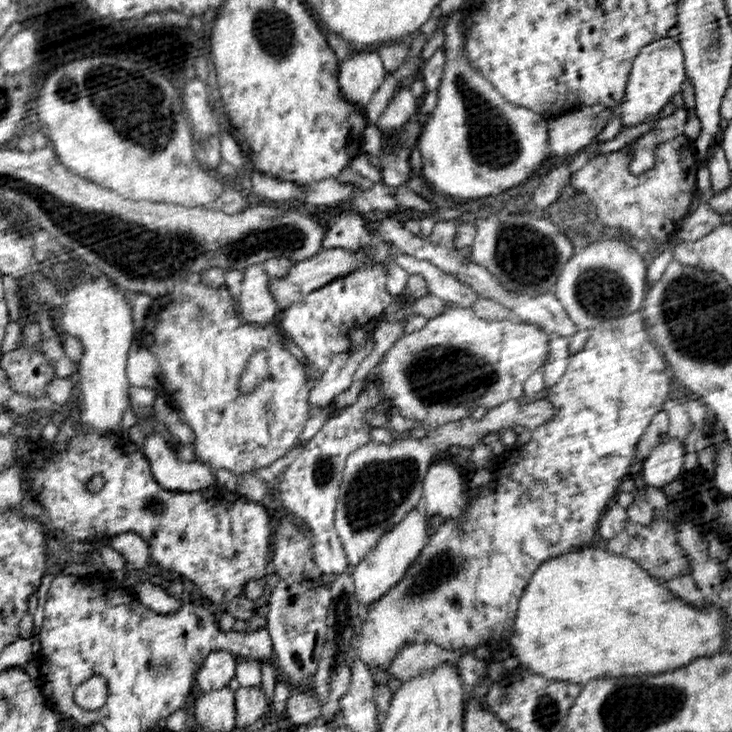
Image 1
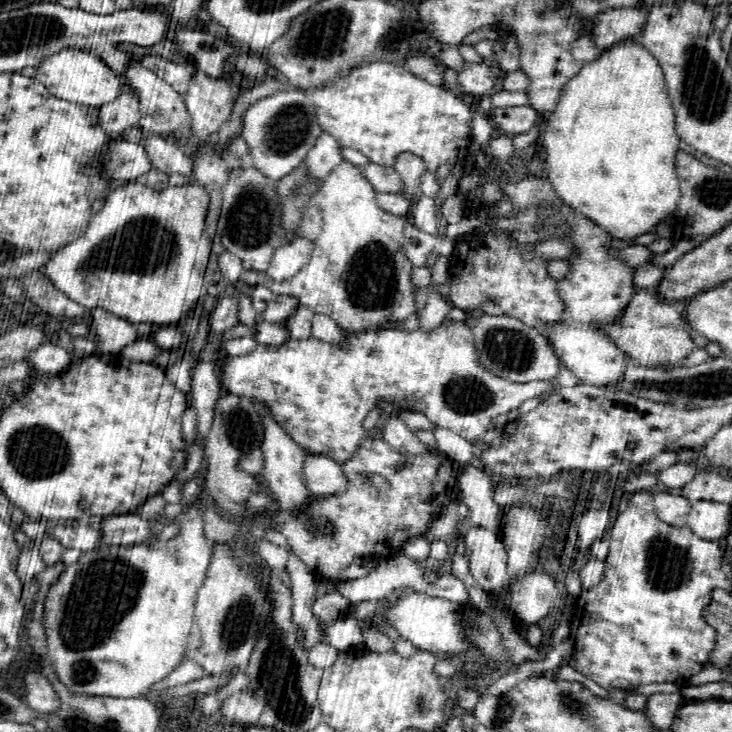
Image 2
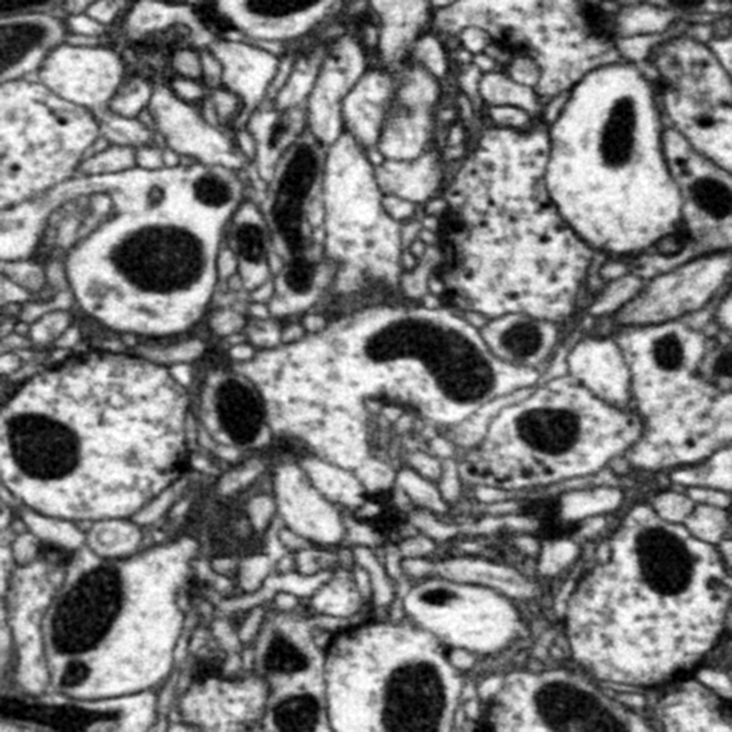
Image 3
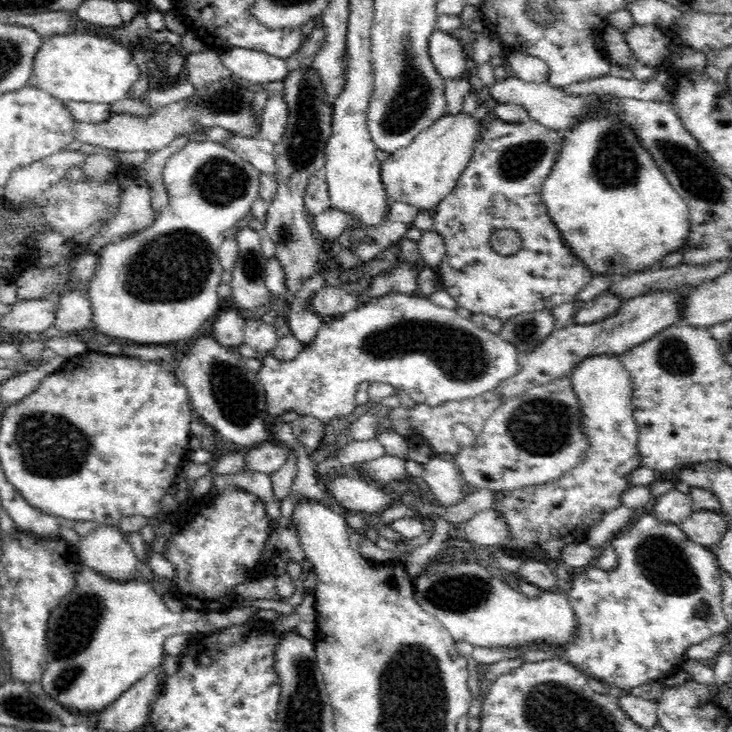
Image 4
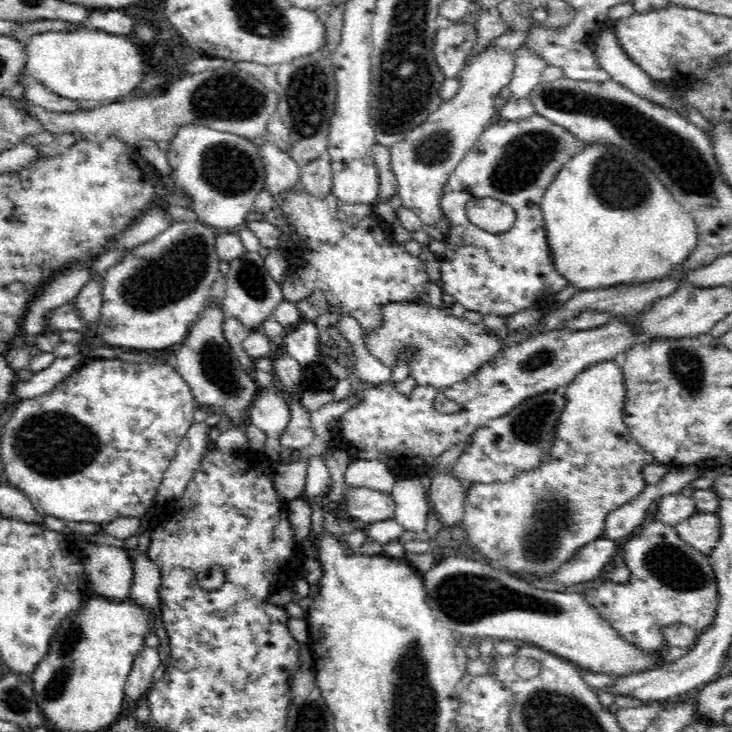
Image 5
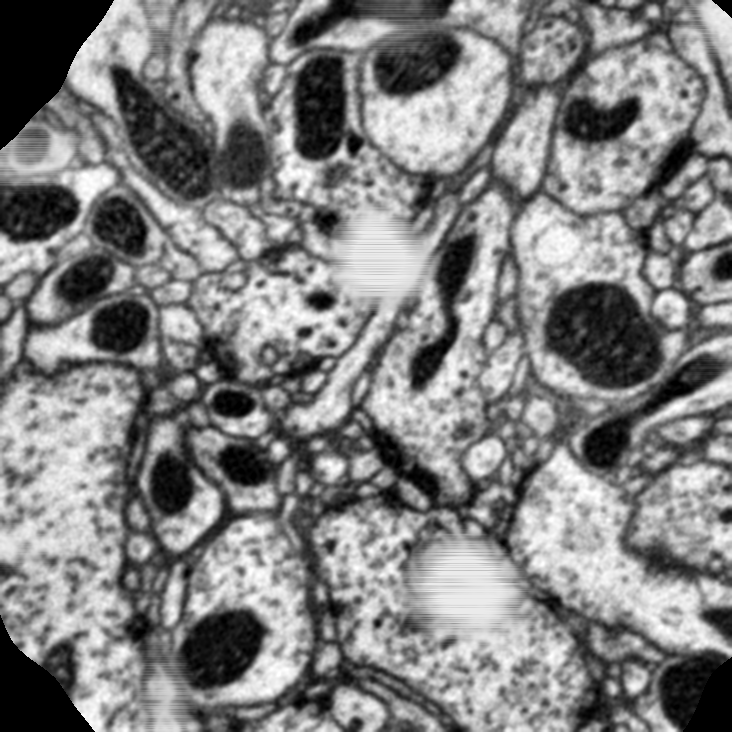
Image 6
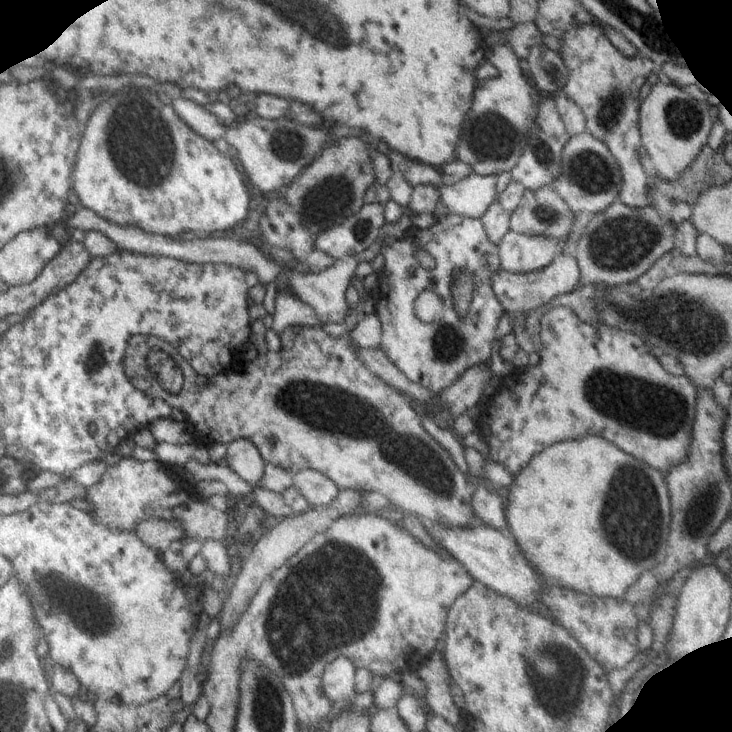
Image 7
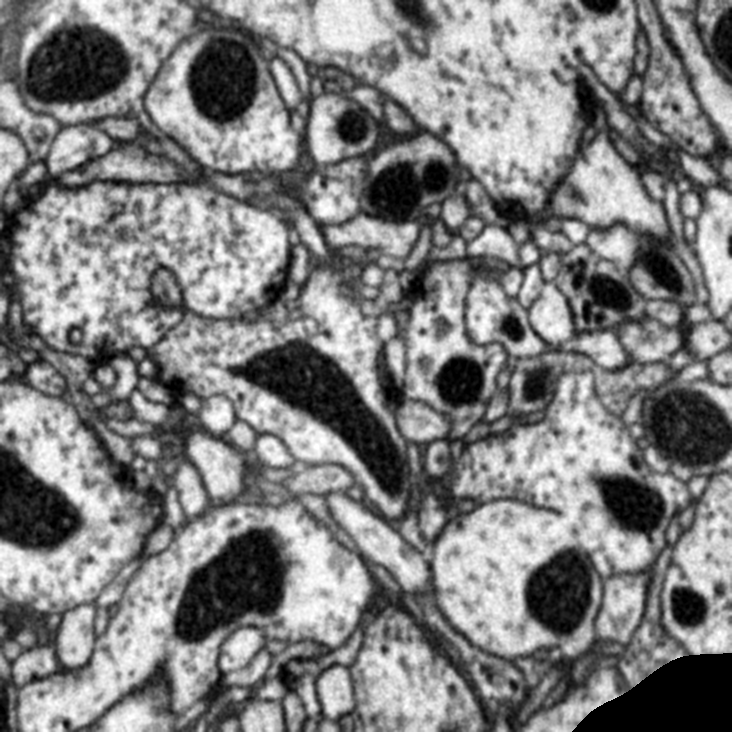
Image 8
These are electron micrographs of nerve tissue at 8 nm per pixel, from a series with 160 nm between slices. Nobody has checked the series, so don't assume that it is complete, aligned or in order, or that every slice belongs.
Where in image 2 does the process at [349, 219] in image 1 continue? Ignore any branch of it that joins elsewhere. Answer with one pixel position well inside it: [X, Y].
[321, 393]

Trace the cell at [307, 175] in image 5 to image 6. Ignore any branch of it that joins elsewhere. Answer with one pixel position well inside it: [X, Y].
[181, 265]

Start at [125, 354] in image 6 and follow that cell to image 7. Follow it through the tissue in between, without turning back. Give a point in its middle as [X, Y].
[491, 136]

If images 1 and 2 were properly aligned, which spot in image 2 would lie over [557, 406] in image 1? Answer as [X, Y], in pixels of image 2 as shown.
[405, 175]

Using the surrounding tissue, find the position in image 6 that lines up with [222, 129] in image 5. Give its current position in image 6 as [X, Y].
[93, 318]

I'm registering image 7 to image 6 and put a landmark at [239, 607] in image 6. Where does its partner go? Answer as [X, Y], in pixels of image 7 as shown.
[172, 174]

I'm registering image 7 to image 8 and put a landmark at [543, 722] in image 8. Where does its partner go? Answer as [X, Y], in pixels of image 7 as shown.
[649, 645]

